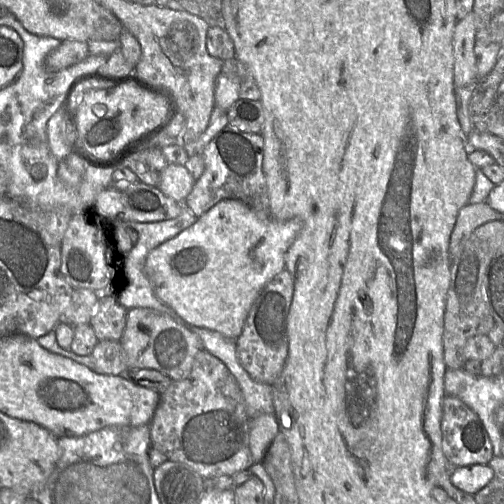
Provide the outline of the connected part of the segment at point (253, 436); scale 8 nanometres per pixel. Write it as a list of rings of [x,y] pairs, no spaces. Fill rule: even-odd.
[[[259,414],[250,420],[249,449],[254,463],[261,463],[265,453],[279,432],[274,414]]]

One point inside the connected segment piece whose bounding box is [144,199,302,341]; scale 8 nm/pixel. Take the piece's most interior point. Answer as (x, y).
(210, 274)

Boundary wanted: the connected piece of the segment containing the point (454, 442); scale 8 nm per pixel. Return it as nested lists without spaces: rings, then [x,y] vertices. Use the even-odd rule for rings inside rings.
[[[445,395],[443,398],[441,431],[442,451],[453,466],[488,464],[492,459],[492,444],[481,420],[472,409],[454,396]]]

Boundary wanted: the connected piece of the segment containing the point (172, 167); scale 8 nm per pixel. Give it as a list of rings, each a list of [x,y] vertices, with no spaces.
[[[168,164],[161,173],[157,188],[165,196],[183,203],[192,191],[195,181],[184,165]]]

